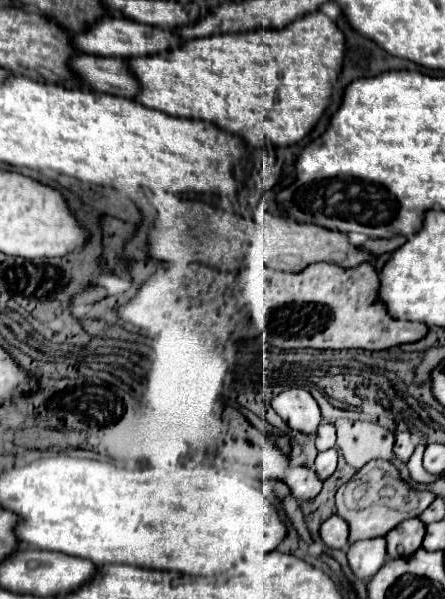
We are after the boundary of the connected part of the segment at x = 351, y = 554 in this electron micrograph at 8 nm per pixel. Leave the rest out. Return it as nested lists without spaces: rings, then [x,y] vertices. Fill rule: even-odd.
[[[373,538],[373,540],[363,540],[359,544],[353,544],[347,552],[347,560],[351,566],[351,572],[361,578],[361,580],[371,580],[379,568],[385,564],[385,540],[383,538]]]

